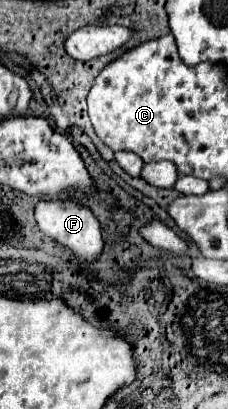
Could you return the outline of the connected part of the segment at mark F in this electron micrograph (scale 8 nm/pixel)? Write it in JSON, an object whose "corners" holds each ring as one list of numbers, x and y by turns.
{"corners":[[57,198,57,200,39,200,35,206,35,220,37,226,43,234,49,238,57,240,59,244,67,246,73,250,73,254,85,262,97,258,103,250,103,240,101,240,101,226,95,214,75,198]]}

